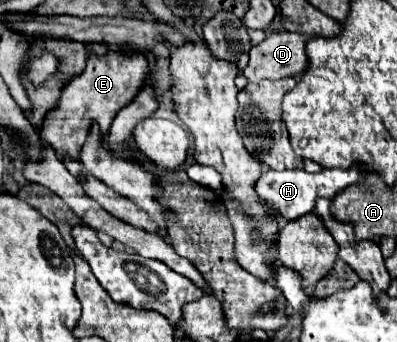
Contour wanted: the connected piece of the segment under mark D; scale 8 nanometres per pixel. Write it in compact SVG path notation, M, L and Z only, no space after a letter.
M272 33L250 51L250 61L244 69L248 81L262 79L284 79L302 75L308 69L306 35L298 33Z

